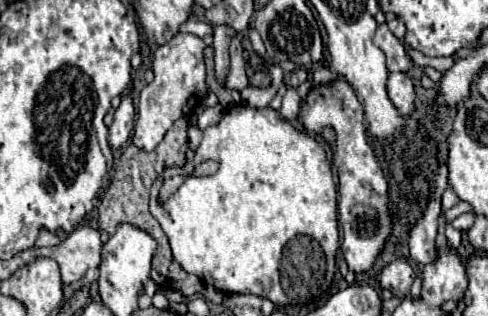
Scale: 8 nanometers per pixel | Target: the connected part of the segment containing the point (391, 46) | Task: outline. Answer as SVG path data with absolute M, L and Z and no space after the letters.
M383 23L375 31L375 45L385 53L387 57L387 69L389 71L407 71L411 65L411 59L403 47L403 43L389 31L389 27Z

